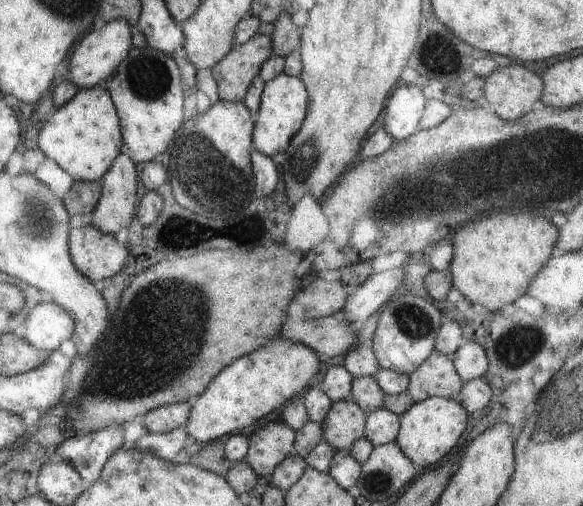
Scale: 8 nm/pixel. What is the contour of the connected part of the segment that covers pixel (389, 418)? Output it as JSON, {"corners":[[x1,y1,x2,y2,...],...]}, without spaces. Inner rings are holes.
{"corners":[[382,406,371,411,364,420,363,436,372,445,393,443,398,432,398,416]]}

